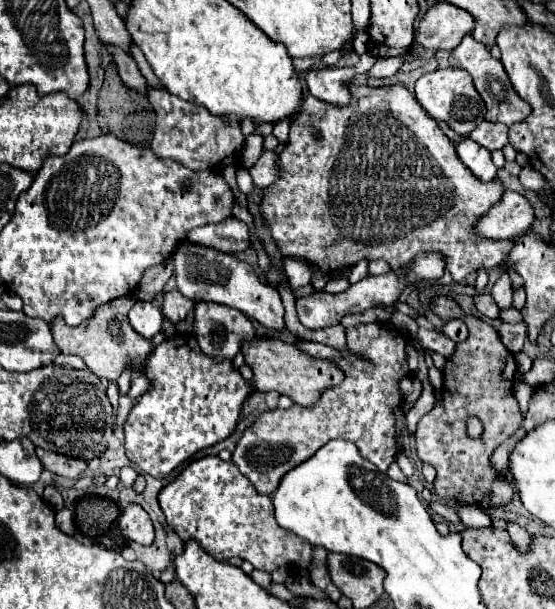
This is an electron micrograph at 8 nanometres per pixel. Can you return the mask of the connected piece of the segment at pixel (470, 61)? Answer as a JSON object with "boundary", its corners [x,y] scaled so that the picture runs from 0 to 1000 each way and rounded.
{"boundary":[[[838,56],[834,66],[831,66],[831,72],[813,85],[809,105],[816,112],[834,112],[834,115],[841,115],[849,122],[852,141],[863,151],[863,158],[870,161],[874,177],[877,177],[874,197],[881,197],[881,200],[903,200],[903,204],[921,207],[921,204],[939,200],[942,194],[950,194],[957,187],[957,174],[950,167],[942,167],[935,161],[935,154],[928,154],[917,128],[914,128],[914,118],[906,115],[906,105],[899,99],[892,99],[888,92],[881,92],[877,76],[870,76],[867,69],[856,69],[856,62],[849,56]]]}

